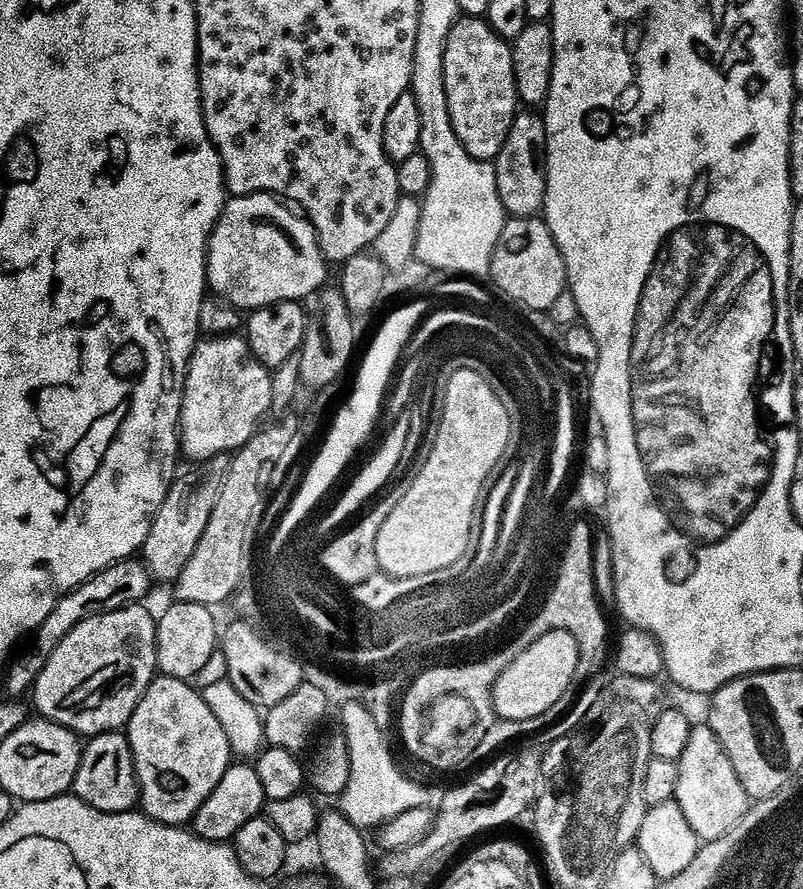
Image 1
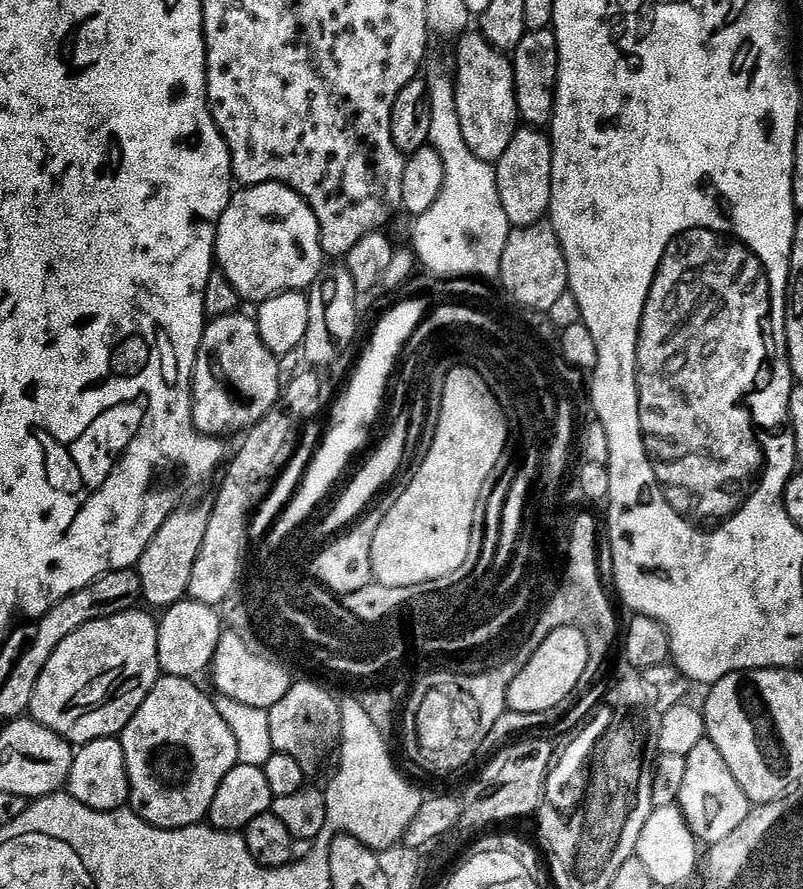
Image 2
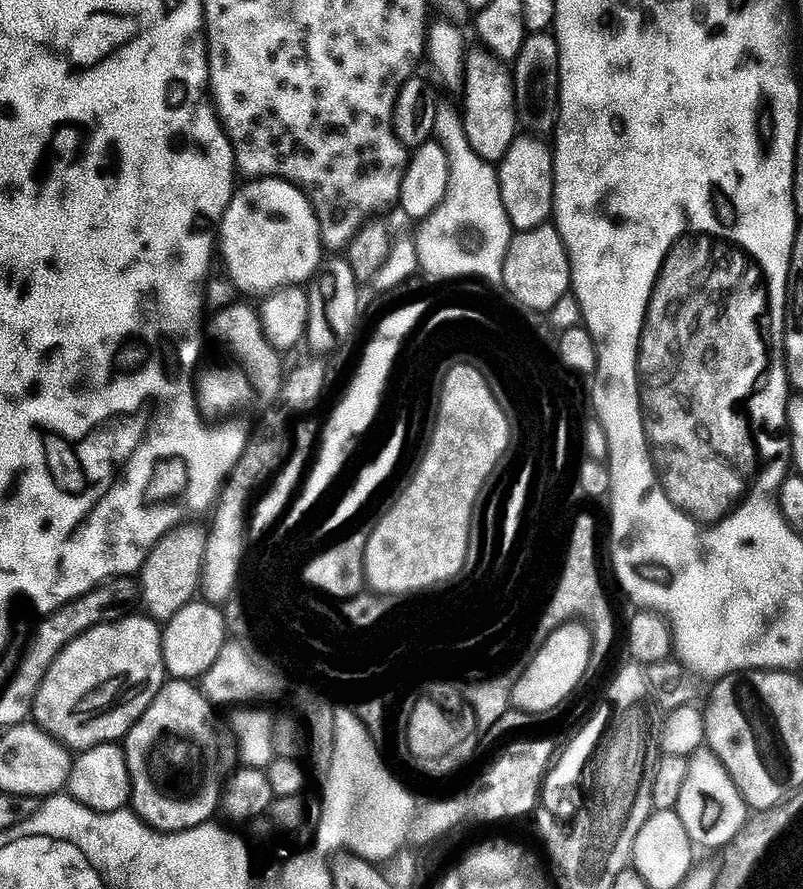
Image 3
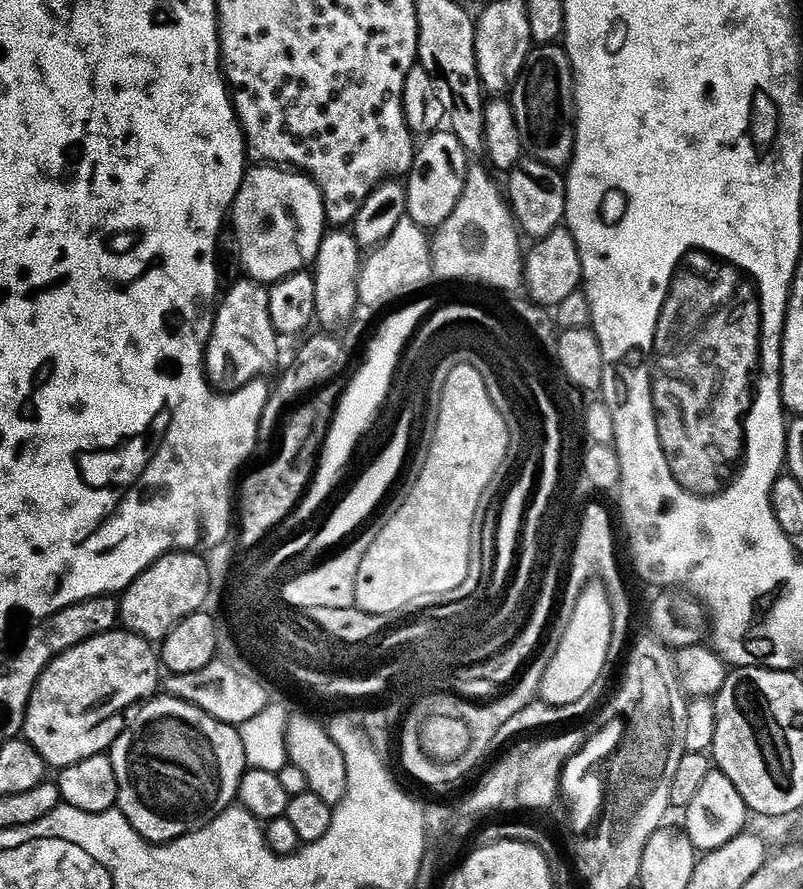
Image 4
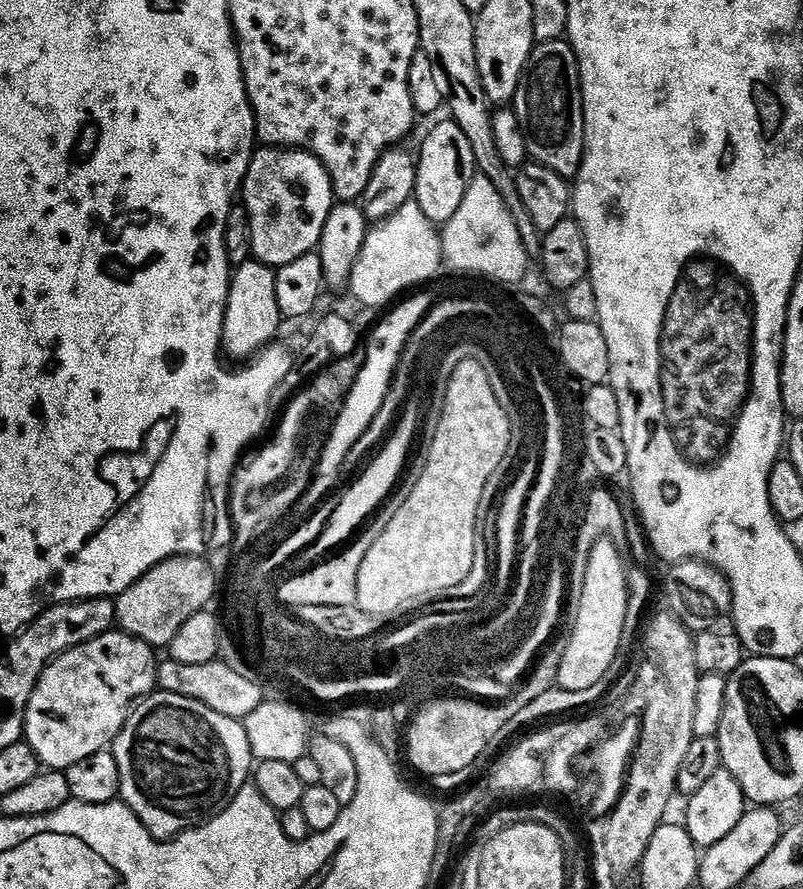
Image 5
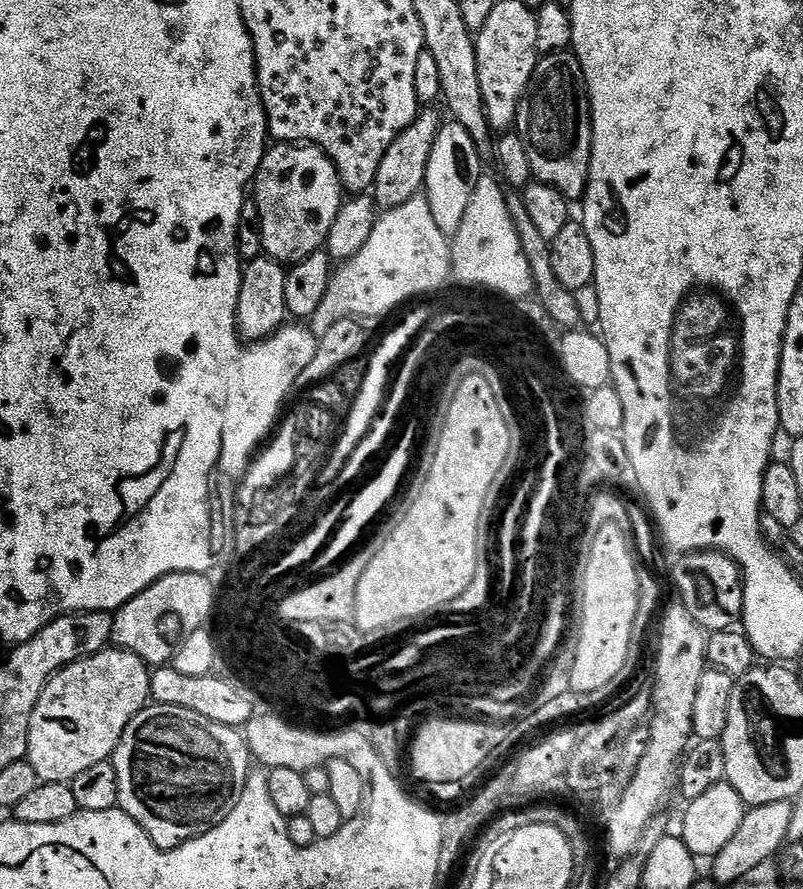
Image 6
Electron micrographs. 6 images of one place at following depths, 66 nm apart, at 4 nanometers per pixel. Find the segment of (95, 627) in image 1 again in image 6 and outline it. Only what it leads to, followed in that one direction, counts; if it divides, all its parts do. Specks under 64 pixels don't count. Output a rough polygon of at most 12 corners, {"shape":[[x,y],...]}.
{"shape":[[109,646],[61,668],[26,759],[66,784],[109,759],[152,672]]}

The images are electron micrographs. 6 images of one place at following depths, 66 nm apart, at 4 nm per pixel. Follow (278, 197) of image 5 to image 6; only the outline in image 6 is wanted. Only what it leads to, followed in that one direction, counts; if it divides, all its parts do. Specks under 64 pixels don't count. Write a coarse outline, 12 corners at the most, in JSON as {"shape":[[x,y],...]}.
{"shape":[[276,142],[256,172],[263,255],[325,247],[342,185],[318,146]]}

